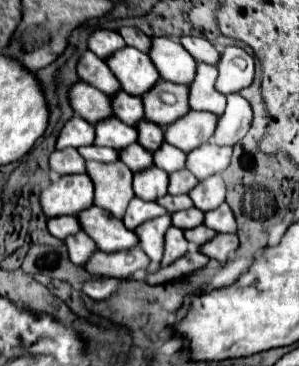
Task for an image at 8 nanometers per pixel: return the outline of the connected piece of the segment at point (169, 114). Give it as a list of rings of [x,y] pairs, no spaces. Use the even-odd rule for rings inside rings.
[[[158,81],[150,91],[142,95],[142,105],[144,105],[144,117],[164,129],[164,125],[174,123],[178,117],[186,115],[190,111],[188,101],[186,101],[186,85],[174,85],[170,81]],[[162,91],[170,91],[176,95],[174,105],[164,105],[158,95]]]

